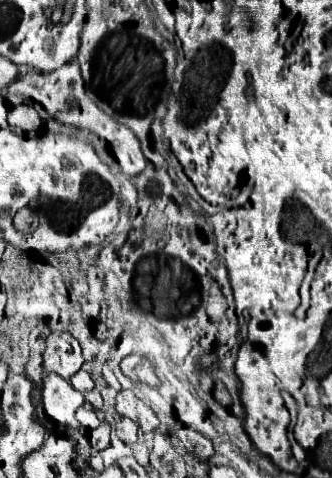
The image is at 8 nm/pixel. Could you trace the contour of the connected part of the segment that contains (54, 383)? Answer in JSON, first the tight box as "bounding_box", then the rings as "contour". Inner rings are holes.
{"bounding_box":[41,373,85,429],"contour":[[[47,373],[43,377],[43,393],[41,393],[45,413],[49,419],[79,429],[79,421],[75,419],[75,411],[85,403],[83,393],[75,391],[73,385],[67,379],[61,379],[53,373]]]}

